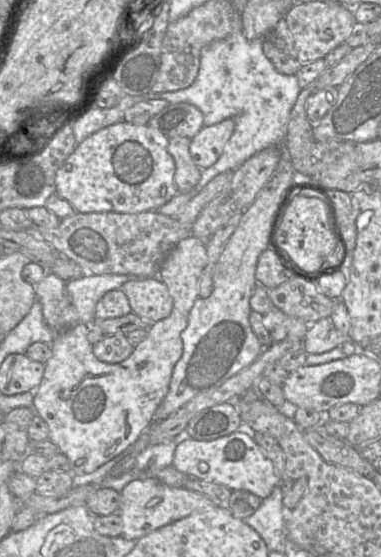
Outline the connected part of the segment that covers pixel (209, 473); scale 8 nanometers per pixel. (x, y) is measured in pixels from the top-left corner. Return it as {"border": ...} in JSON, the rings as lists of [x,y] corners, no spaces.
{"border":[[[246,430],[209,441],[182,437],[177,444],[172,466],[189,478],[221,484],[231,490],[246,490],[261,499],[267,498],[282,480],[282,474],[276,474],[272,461]]]}

